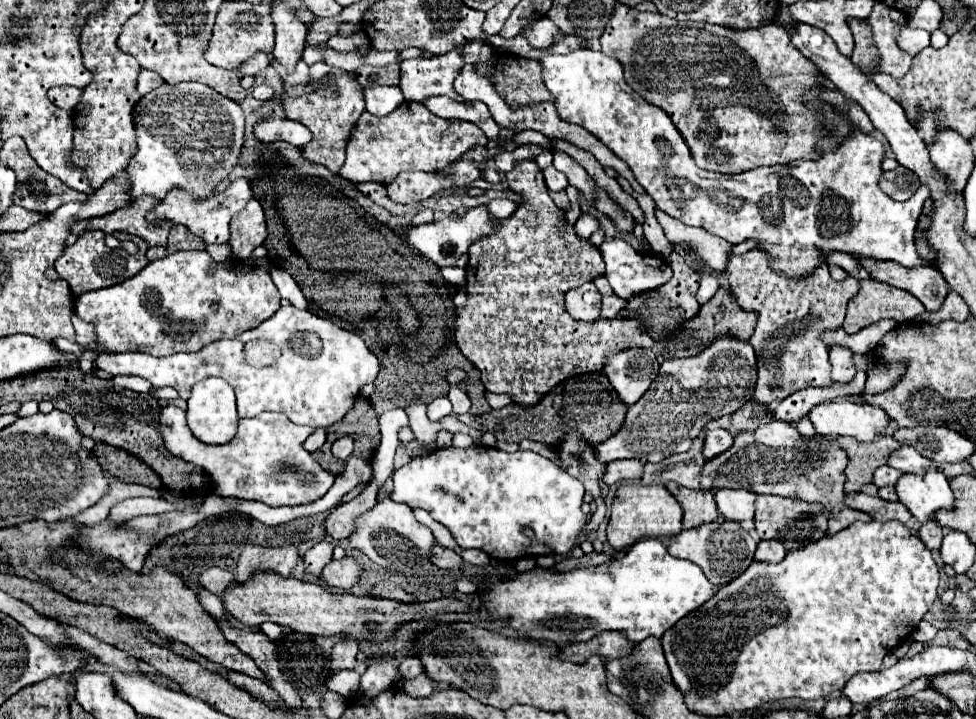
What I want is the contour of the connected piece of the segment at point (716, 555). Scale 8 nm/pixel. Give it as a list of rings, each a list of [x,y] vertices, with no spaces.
[[[714,521],[714,523],[700,525],[696,529],[682,531],[680,535],[670,537],[668,543],[668,553],[672,557],[688,559],[696,563],[712,585],[730,583],[732,579],[742,575],[748,569],[748,565],[754,561],[754,551],[756,551],[756,541],[752,539],[752,535],[744,531],[740,523],[732,523],[732,521],[722,521],[722,523]]]

